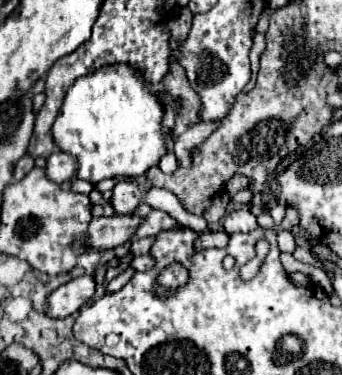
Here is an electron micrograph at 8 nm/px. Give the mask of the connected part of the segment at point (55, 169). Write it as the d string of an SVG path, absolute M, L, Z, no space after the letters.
M56 150L48 162L46 162L46 172L48 172L48 178L56 184L62 184L62 182L70 182L74 176L76 176L76 158L74 156L68 156L68 152L62 152L62 150Z

